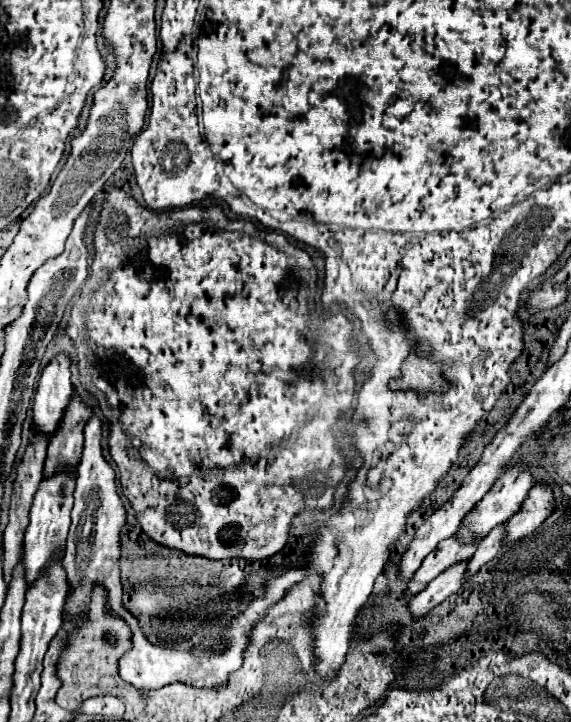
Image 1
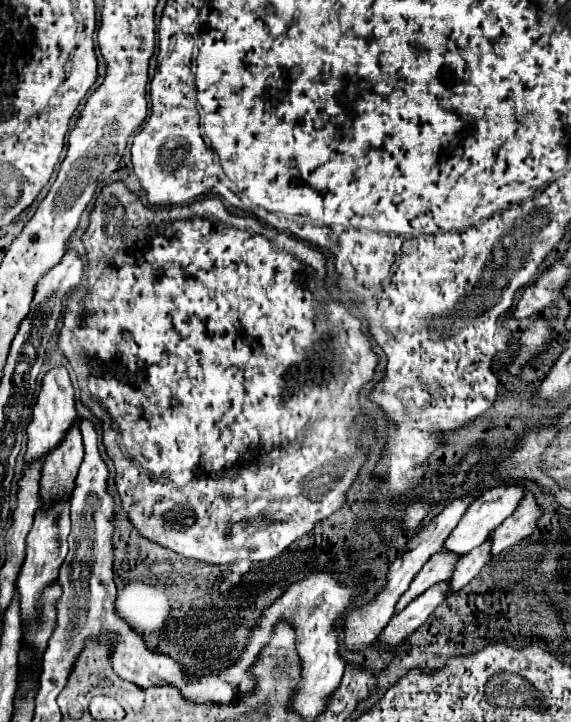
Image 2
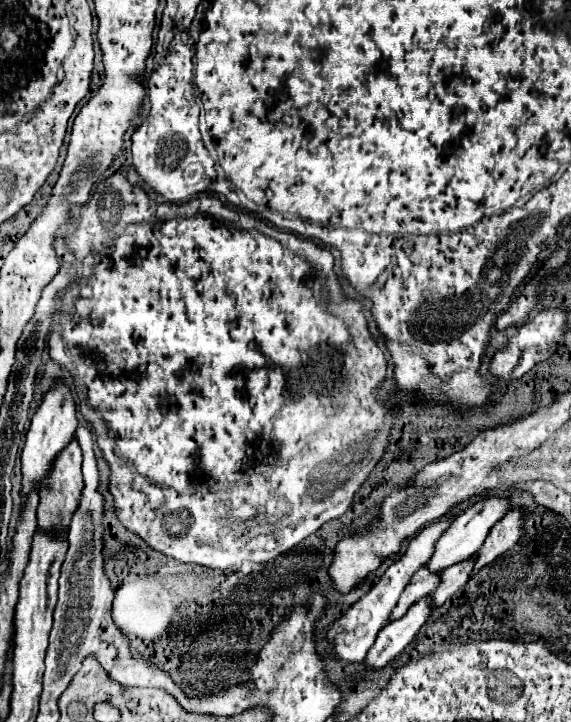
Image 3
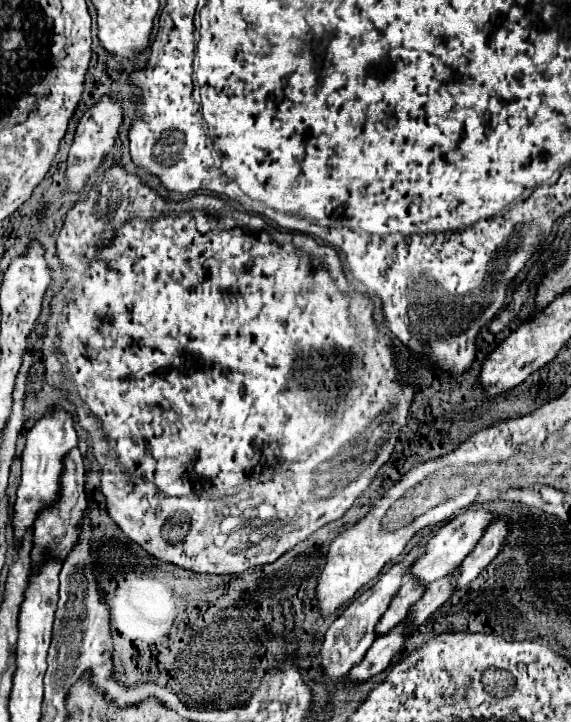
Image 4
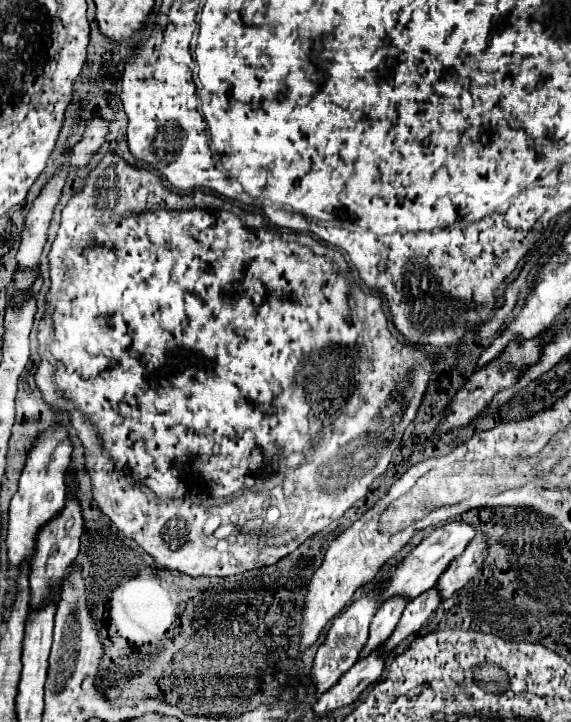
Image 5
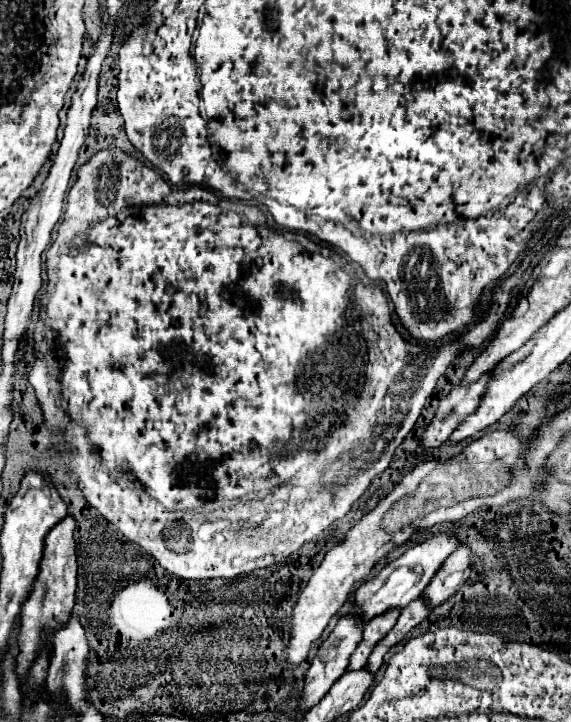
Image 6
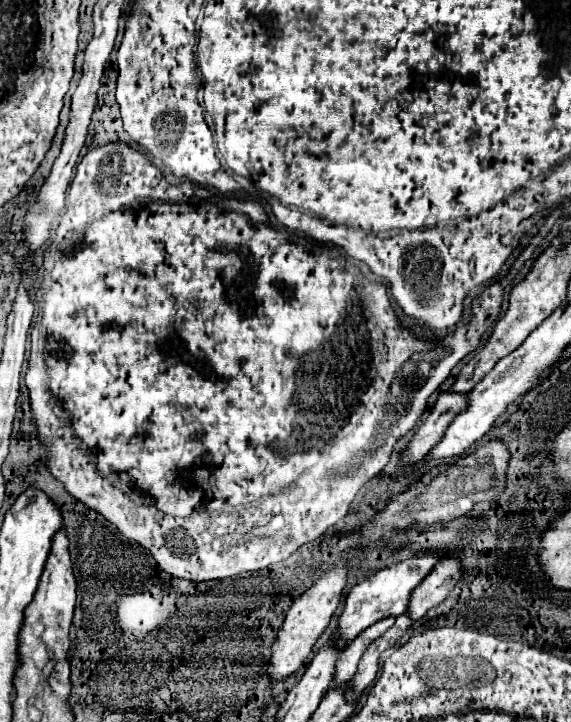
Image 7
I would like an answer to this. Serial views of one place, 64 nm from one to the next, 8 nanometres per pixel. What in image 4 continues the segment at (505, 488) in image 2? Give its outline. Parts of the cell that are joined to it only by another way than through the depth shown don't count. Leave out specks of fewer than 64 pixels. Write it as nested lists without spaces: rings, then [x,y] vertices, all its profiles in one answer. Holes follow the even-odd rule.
[[[466,510],[460,516],[448,520],[440,528],[436,528],[436,532],[426,542],[424,554],[420,558],[416,558],[414,564],[410,566],[408,576],[420,580],[424,586],[428,586],[430,582],[434,582],[442,576],[448,576],[452,572],[452,568],[456,568],[456,564],[460,564],[460,560],[464,560],[464,556],[468,556],[468,552],[472,552],[472,544],[476,544],[476,540],[480,540],[480,534],[484,534],[484,528],[490,524],[490,520],[492,520],[490,512]]]

